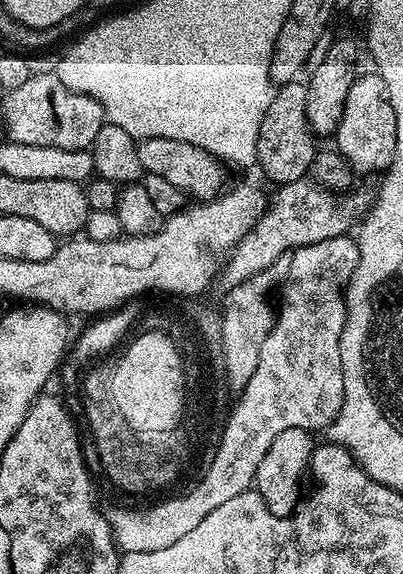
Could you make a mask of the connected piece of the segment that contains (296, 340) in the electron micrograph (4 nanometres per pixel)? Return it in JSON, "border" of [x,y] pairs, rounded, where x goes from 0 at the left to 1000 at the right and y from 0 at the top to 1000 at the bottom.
{"border":[[[868,408],[816,413],[816,420],[787,420],[777,427],[739,430],[720,446],[722,465],[710,467],[707,484],[697,495],[702,516],[687,521],[682,564],[648,601],[648,622],[638,643],[603,678],[591,683],[576,707],[571,744],[556,760],[543,761],[531,780],[526,807],[491,829],[489,843],[467,862],[444,862],[437,869],[414,869],[407,876],[385,876],[377,883],[355,883],[347,890],[313,890],[295,883],[273,892],[275,925],[285,930],[285,951],[298,962],[380,963],[380,956],[409,956],[459,936],[486,915],[499,915],[538,880],[578,873],[598,859],[625,854],[638,810],[648,796],[677,775],[687,754],[707,747],[744,744],[774,754],[809,753],[841,725],[851,704],[851,645],[846,643],[846,580],[861,559],[861,523],[856,502],[876,483],[891,455],[891,425]]]}

